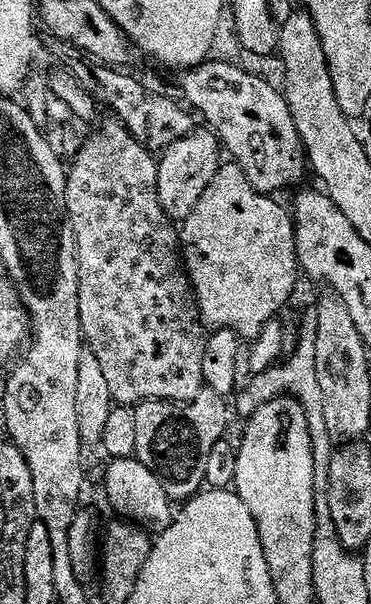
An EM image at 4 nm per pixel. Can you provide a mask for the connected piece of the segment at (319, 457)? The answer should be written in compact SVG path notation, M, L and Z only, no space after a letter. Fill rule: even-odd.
M314 310L300 320L300 341L296 349L275 368L268 368L265 372L255 373L248 384L248 389L237 391L234 396L234 408L241 412L244 418L253 416L258 402L275 400L277 396L291 396L306 410L306 422L310 430L310 438L314 446L314 462L316 463L316 486L324 490L328 486L328 471L331 468L331 458L334 451L334 441L330 438L330 430L326 422L326 406L322 398L322 386L318 386L318 314Z

